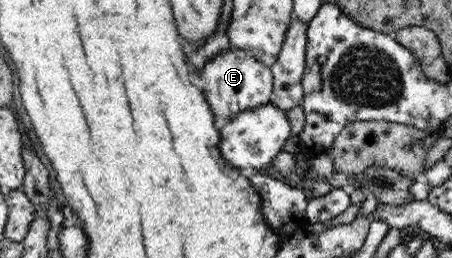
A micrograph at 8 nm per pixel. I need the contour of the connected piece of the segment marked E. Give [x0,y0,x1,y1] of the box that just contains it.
[197,47,272,118]

